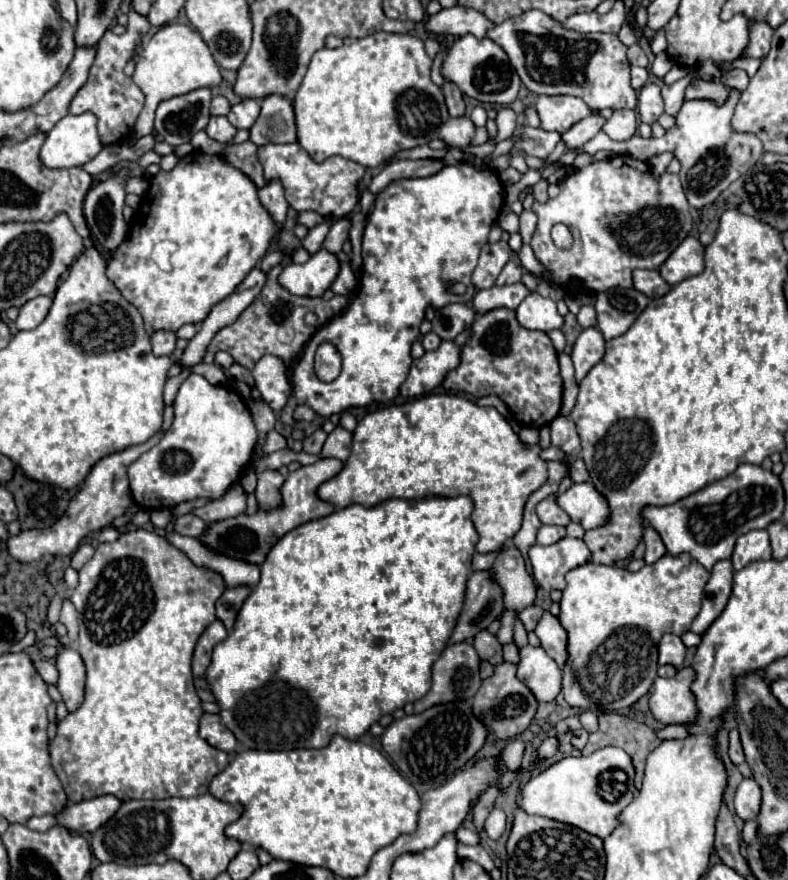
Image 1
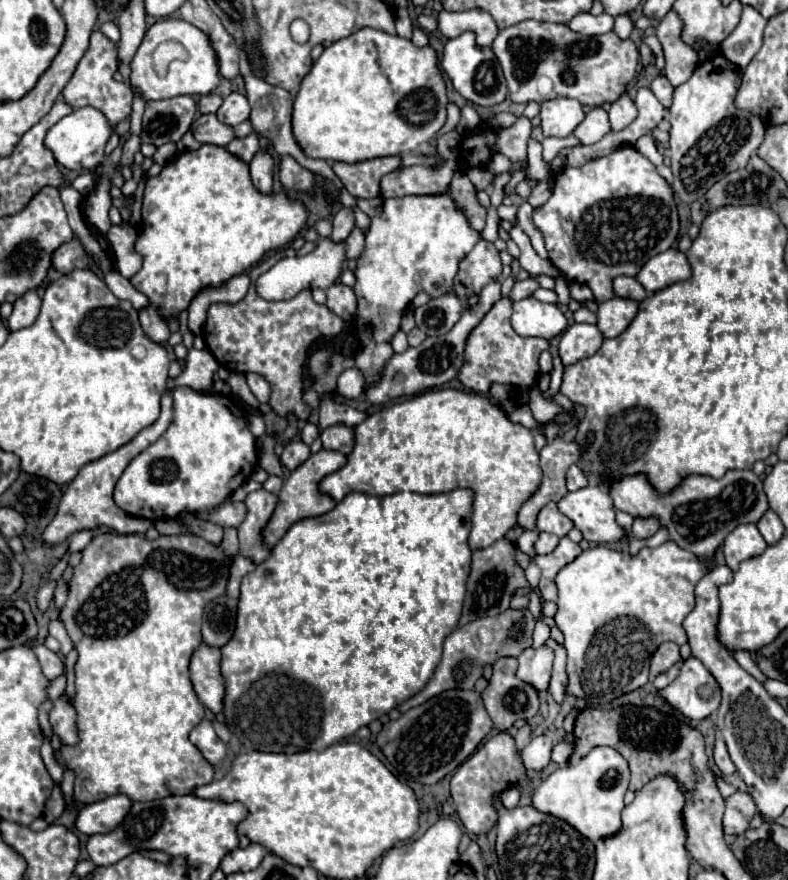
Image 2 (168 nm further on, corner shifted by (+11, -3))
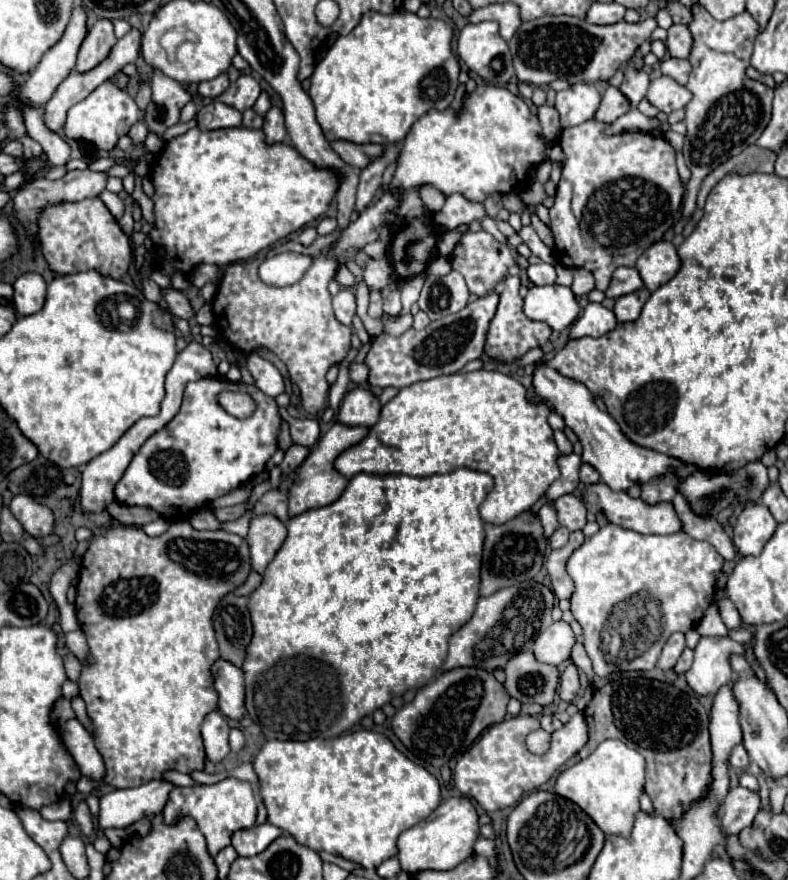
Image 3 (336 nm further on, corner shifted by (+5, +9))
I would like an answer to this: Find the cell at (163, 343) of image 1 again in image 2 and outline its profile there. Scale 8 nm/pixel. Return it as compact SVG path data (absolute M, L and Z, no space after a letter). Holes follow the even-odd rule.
M144 307L140 311L140 323L142 323L142 329L148 335L148 339L152 339L154 343L164 343L170 337L168 325L158 317L154 307Z

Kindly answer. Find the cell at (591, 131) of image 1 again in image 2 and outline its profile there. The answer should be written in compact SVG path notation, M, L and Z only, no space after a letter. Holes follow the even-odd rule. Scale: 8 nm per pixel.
M594 107L586 113L584 121L574 129L574 137L582 143L582 145L590 145L600 141L606 133L610 131L610 121L608 121L608 113L602 107Z

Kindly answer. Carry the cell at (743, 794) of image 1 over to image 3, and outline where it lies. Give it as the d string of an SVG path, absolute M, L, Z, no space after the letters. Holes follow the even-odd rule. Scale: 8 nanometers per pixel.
M734 787L730 789L724 809L722 809L722 827L726 833L740 833L742 829L750 827L754 821L756 813L760 811L760 797L758 793L744 789L744 787Z

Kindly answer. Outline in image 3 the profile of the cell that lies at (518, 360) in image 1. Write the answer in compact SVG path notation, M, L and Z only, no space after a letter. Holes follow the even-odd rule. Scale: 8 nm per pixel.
M510 275L504 281L504 293L500 295L500 303L498 303L498 311L490 323L490 331L488 331L488 339L486 339L486 355L498 359L498 361L516 361L520 359L528 349L540 347L548 341L552 329L546 323L540 321L532 321L524 315L522 311L522 297L518 295L520 289L520 277Z

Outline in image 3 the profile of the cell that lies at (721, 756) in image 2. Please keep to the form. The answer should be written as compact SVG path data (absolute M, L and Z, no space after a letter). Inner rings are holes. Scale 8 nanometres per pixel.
M736 745L736 749L732 751L732 757L730 757L730 765L736 769L748 769L750 757L748 757L744 745Z

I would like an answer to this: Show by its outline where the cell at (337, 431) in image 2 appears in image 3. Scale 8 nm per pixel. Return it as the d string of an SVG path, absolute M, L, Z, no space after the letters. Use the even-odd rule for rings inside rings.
M356 387L344 395L340 413L338 413L338 421L344 425L372 427L378 421L380 409L382 409L382 405L370 389Z

